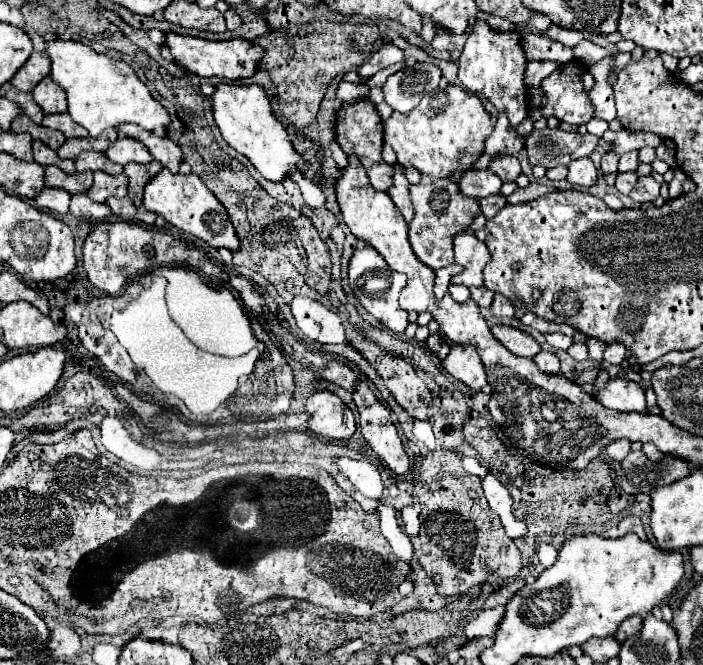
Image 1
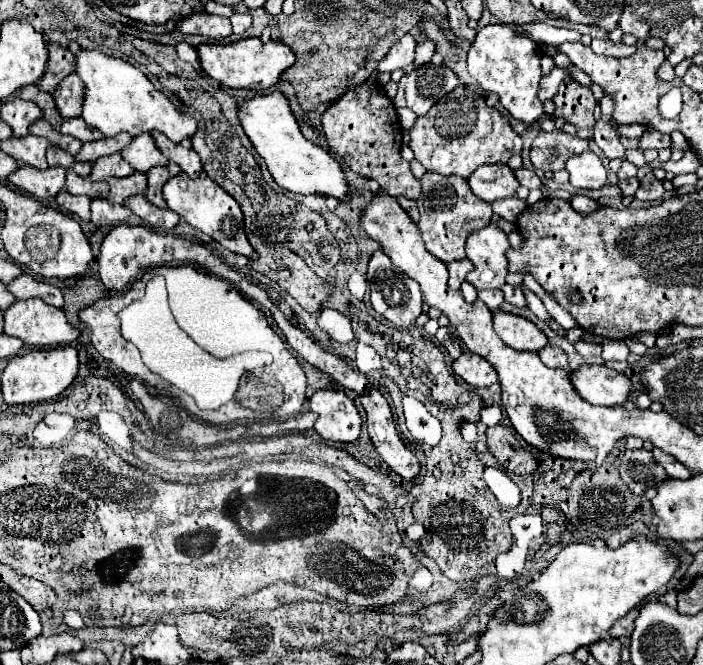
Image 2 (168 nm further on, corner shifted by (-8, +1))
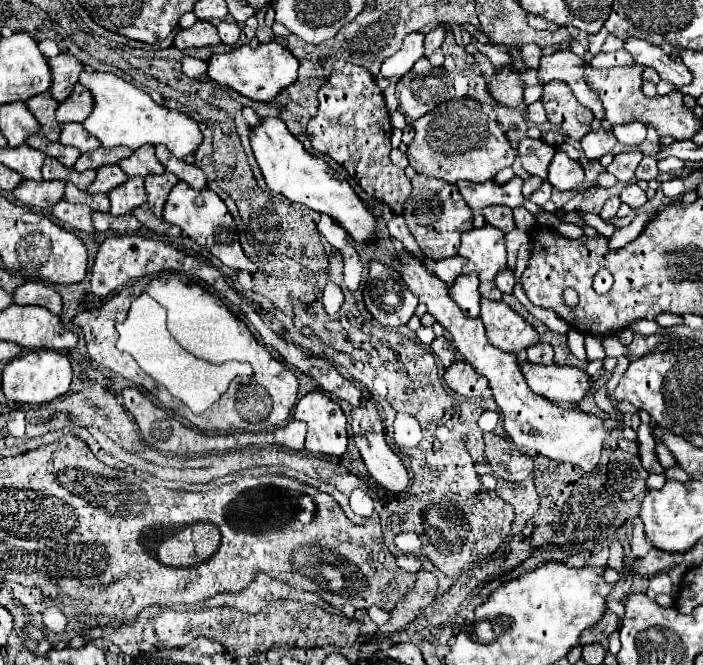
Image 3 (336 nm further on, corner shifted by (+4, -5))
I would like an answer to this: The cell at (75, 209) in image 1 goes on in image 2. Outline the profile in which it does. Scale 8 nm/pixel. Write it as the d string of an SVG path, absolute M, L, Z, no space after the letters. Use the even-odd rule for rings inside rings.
M92 199L90 207L92 207L90 221L94 225L118 225L132 215L132 211L128 207L112 205L106 199Z

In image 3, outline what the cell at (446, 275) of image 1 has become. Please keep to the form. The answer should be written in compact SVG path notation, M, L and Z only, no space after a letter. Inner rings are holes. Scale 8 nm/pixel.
M456 255L452 259L442 259L442 261L436 261L436 267L434 267L434 275L438 279L442 279L446 285L452 285L454 279L462 273L462 267L466 265L464 257Z

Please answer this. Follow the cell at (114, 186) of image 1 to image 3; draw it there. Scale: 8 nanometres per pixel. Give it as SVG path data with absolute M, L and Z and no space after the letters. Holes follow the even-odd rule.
M130 177L124 185L112 189L108 193L112 209L110 215L126 215L132 209L146 203L146 191L144 191L144 179L142 177Z

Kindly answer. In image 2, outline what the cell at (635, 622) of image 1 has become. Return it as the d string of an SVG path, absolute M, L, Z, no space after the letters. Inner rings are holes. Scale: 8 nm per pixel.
M634 609L632 613L624 615L624 619L618 619L618 623L614 623L610 635L612 637L630 637L632 631L634 631L634 619L638 615L638 609Z

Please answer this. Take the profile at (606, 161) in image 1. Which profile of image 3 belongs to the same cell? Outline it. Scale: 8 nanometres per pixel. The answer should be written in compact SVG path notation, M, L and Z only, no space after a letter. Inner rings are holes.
M598 127L598 129L592 129L588 135L584 135L580 143L588 159L600 159L604 153L610 153L614 149L616 137L610 129Z

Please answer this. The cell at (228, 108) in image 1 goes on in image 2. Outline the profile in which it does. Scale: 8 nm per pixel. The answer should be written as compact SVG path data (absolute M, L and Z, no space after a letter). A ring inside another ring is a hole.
M280 91L256 95L248 101L244 101L238 107L238 119L240 119L244 133L256 147L258 155L264 159L270 175L282 189L292 191L292 193L304 193L304 195L312 195L312 193L332 195L340 201L348 199L346 177L344 177L338 161L328 151L310 143L300 133L300 127L290 111L290 105Z

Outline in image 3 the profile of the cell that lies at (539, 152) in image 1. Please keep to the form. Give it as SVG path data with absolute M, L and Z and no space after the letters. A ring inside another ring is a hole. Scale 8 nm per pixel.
M522 137L518 141L516 149L522 159L522 167L530 175L538 175L540 179L546 179L546 169L550 165L550 159L554 157L556 149L540 139L530 139L530 137Z

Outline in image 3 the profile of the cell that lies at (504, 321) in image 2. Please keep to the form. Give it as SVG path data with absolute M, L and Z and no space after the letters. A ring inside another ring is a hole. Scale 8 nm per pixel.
M480 299L480 319L486 327L488 341L508 353L518 353L538 343L538 331L520 317L508 303Z

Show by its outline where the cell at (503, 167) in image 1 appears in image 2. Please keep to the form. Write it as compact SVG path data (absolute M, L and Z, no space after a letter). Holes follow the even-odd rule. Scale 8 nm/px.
M526 167L516 169L516 171L514 171L514 175L516 175L518 183L520 183L520 185L524 185L524 187L528 187L528 189L538 189L538 187L540 187L540 179L538 179L538 175L536 175L534 171L526 169Z

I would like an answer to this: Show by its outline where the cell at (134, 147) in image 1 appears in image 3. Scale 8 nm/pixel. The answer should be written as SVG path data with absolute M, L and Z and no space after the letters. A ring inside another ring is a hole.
M144 145L140 147L138 151L132 153L132 157L128 159L122 159L120 163L120 169L126 173L126 175L140 175L140 177L146 177L146 175L160 175L164 173L164 165L156 159L154 151L152 151L152 145Z

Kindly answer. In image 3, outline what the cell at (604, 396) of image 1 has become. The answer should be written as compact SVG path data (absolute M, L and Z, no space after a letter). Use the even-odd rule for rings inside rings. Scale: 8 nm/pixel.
M522 363L522 373L530 389L560 407L574 407L590 389L590 377L586 371L568 365L532 365Z

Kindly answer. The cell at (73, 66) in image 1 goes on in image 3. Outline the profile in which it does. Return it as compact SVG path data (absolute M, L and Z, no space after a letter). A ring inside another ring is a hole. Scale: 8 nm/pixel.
M82 71L80 83L92 91L96 103L92 115L82 125L102 143L102 147L126 145L136 151L142 145L166 145L178 159L192 155L200 147L202 131L192 117L154 103L148 93L140 91L132 83L112 73L88 73L88 71Z

